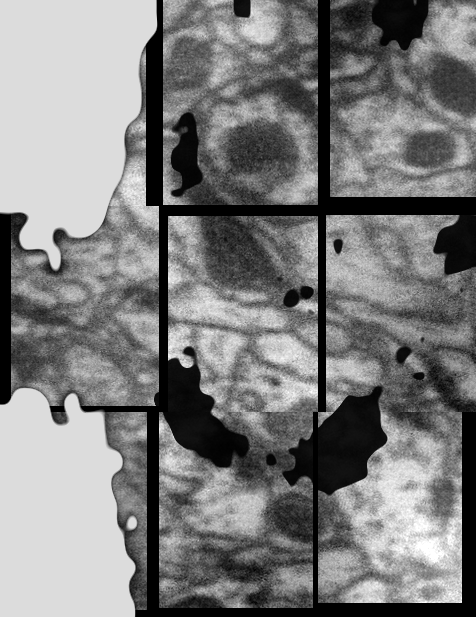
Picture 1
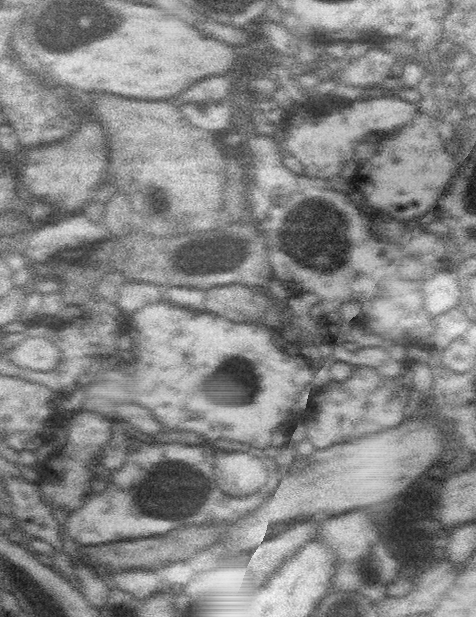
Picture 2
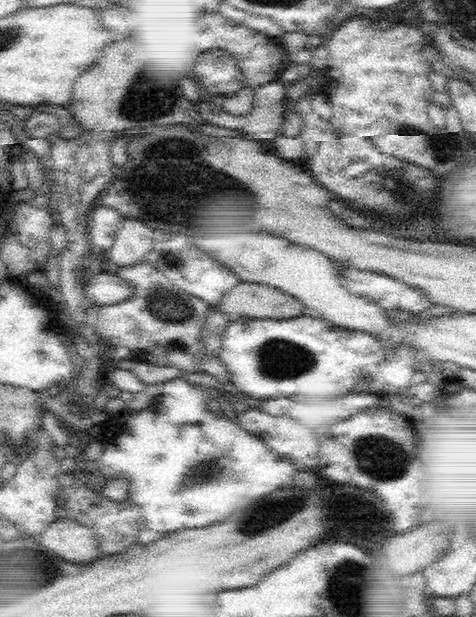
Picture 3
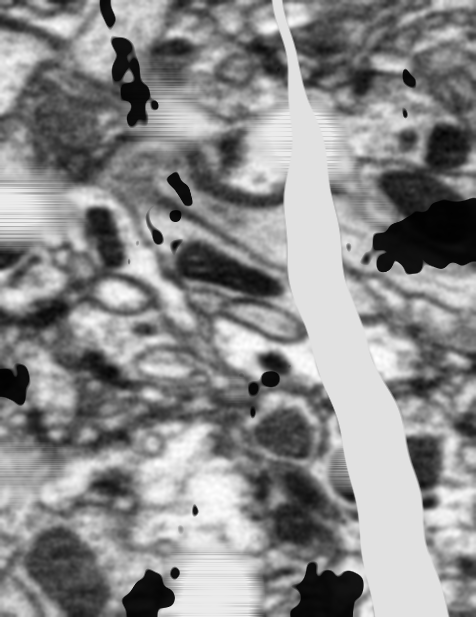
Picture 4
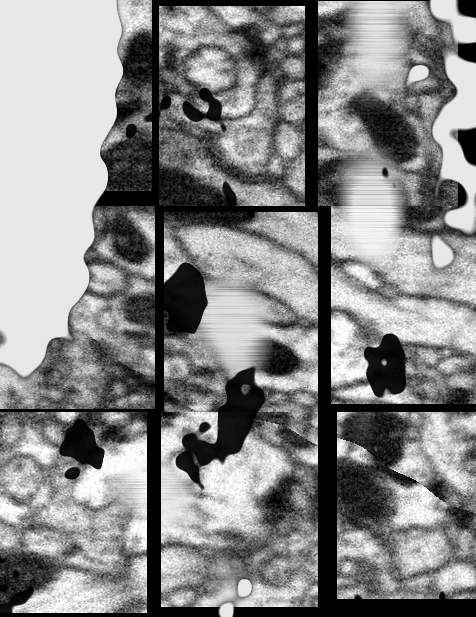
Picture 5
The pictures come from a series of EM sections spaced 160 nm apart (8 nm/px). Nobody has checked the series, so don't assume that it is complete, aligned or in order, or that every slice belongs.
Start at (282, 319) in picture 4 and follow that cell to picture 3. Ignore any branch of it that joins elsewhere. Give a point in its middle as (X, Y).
(248, 301)

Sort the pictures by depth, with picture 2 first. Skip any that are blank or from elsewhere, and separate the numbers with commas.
2, 3, 5, 4, 1

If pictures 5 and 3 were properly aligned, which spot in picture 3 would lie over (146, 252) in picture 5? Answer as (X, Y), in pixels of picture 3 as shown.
(181, 263)

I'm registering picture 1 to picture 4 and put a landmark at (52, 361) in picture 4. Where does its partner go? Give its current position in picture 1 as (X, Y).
(90, 350)

